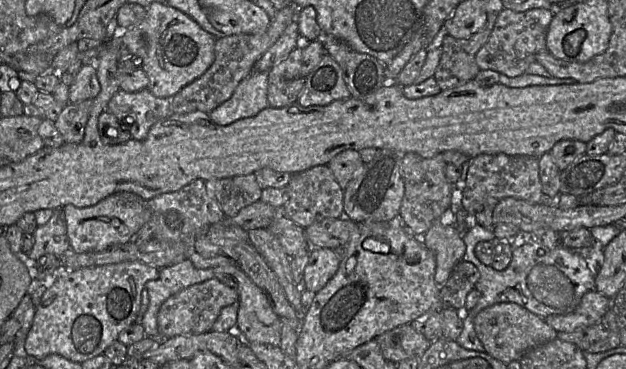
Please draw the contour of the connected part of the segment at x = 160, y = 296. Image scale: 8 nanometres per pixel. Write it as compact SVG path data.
M183 260L159 269L159 277L145 284L145 290L149 297L149 305L141 321L145 335L161 340L157 313L162 303L179 291L213 277L214 273L211 268L196 268L190 260Z

